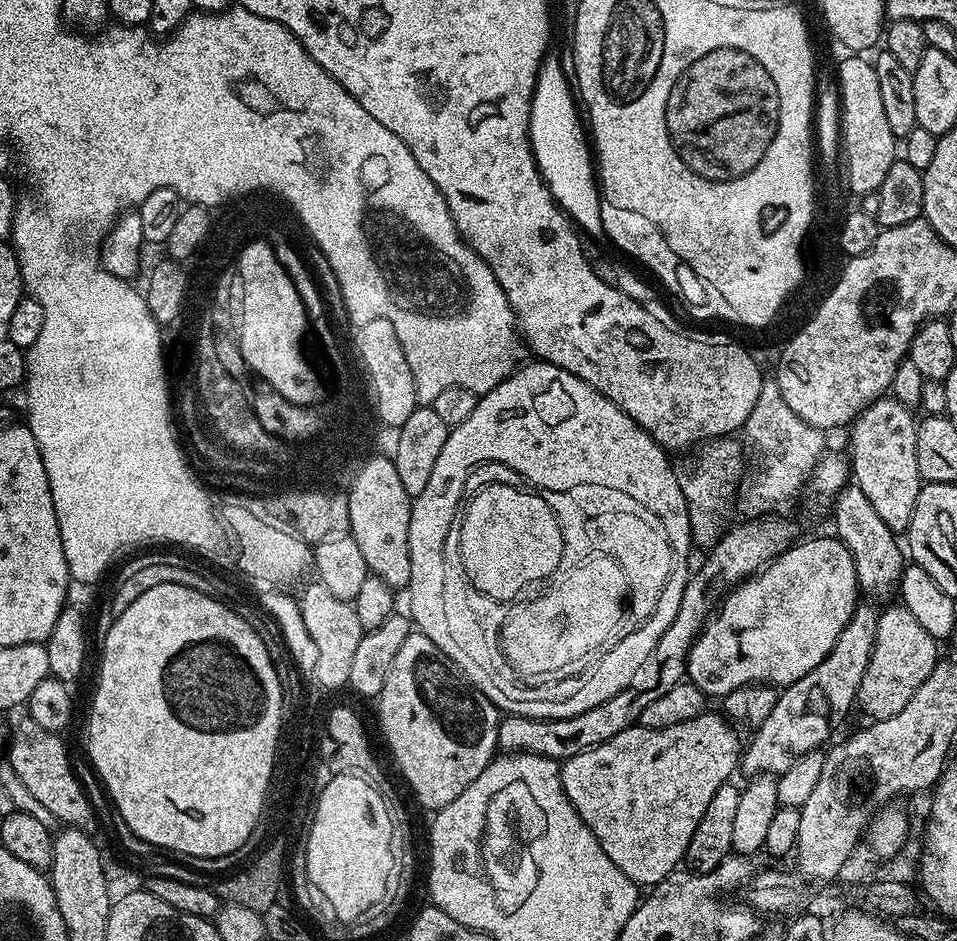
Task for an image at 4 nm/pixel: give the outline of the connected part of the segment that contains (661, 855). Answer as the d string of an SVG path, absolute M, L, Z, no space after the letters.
M706 710L698 718L690 718L690 722L678 726L666 726L665 728L633 726L622 730L622 734L614 734L614 738L610 738L598 746L574 754L569 760L560 764L560 777L566 798L570 798L574 810L578 810L582 822L586 822L586 826L590 826L594 838L598 838L598 846L602 846L602 850L606 850L606 858L610 858L610 862L614 862L614 866L618 866L618 870L622 870L622 874L626 874L626 878L630 878L637 886L651 886L662 882L662 878L666 878L671 872L677 871L681 867L686 854L686 846L690 846L690 838L694 838L694 830L698 830L698 822L702 822L702 814L706 814L706 806L710 806L710 798L714 798L718 786L729 783L733 779L732 771L735 768L737 771L738 765L741 763L742 740L740 744L739 738L736 737L737 729L719 711L716 712Z

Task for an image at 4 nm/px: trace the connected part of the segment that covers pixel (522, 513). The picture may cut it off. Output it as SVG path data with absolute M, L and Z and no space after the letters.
M490 484L465 505L460 520L460 557L466 560L476 584L495 601L515 601L526 586L548 579L561 561L564 535L560 523L539 493L528 491L508 484Z

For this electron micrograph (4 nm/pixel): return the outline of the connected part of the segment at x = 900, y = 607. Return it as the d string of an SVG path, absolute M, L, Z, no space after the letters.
M896 602L893 608L883 609L878 618L874 650L870 654L870 662L866 666L866 674L862 674L862 682L856 691L855 703L860 704L862 711L872 720L894 718L906 707L906 702L914 698L914 690L930 678L930 670L938 663L936 648L938 641L922 627L906 610L904 605Z

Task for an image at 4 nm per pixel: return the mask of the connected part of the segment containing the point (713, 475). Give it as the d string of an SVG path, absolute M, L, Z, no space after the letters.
M735 439L705 440L699 445L695 453L696 457L692 457L692 454L685 455L683 457L685 460L675 465L678 486L682 486L682 494L686 498L686 506L690 514L692 542L697 549L713 548L724 537L726 525L729 523L728 515L731 514L732 504L734 508L734 501L738 496L738 485L746 472L746 460L742 455L741 445L739 443L736 445L732 440Z

